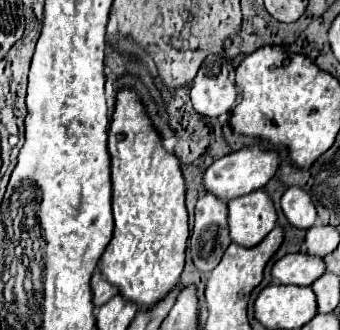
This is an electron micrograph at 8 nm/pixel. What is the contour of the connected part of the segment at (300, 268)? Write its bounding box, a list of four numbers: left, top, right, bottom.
[272,253,322,286]

